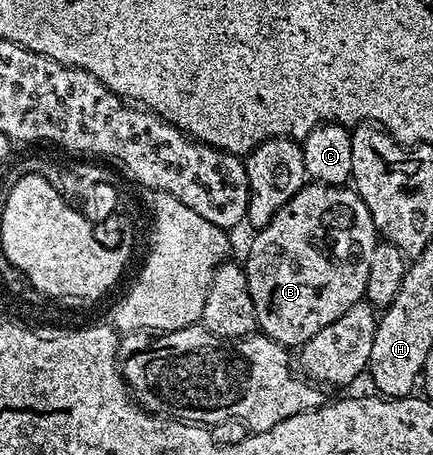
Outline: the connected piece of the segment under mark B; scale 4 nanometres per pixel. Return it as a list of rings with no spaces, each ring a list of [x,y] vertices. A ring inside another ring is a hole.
[[[308,182],[277,211],[277,217],[273,217],[267,227],[258,228],[254,235],[255,240],[247,251],[245,270],[258,330],[284,347],[302,348],[304,343],[321,333],[325,325],[333,325],[337,317],[366,296],[369,261],[373,261],[377,232],[365,201],[361,201],[350,186],[330,187]]]

